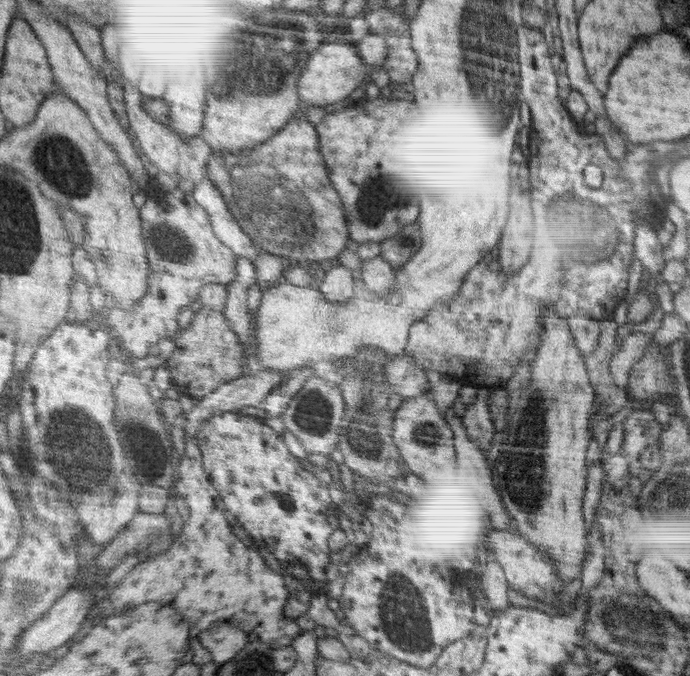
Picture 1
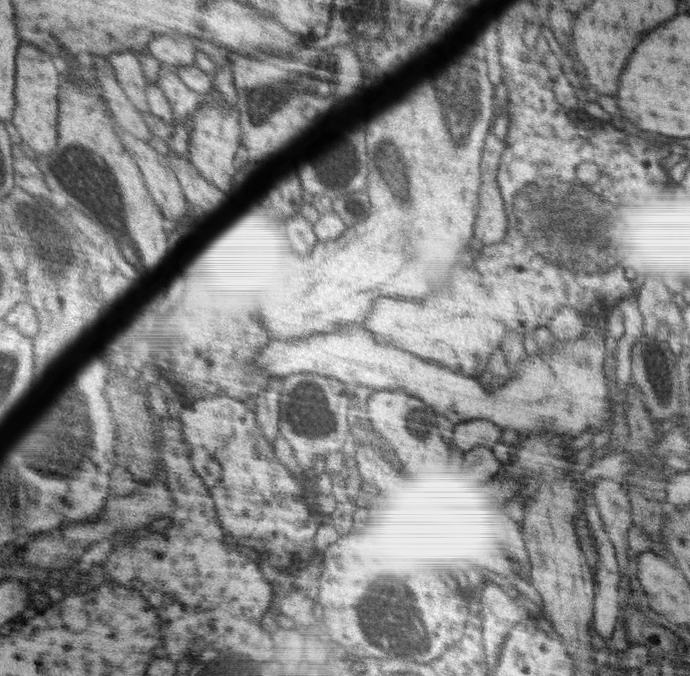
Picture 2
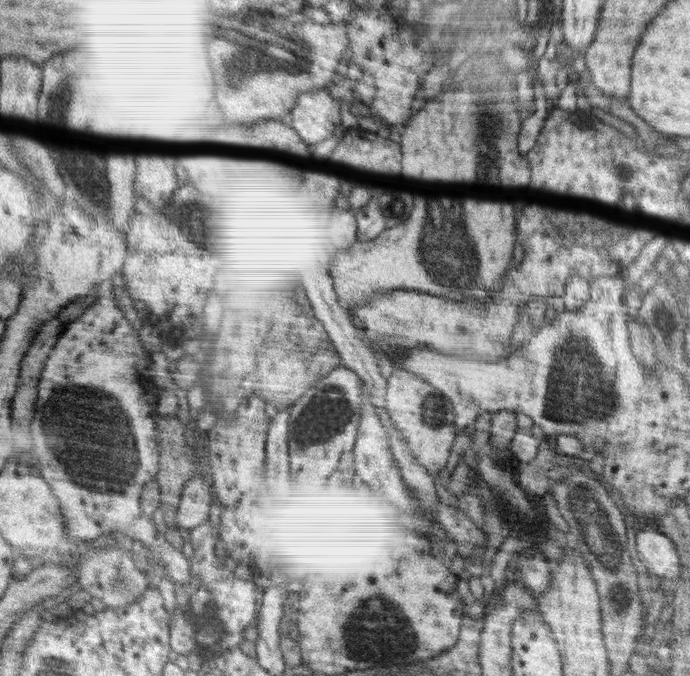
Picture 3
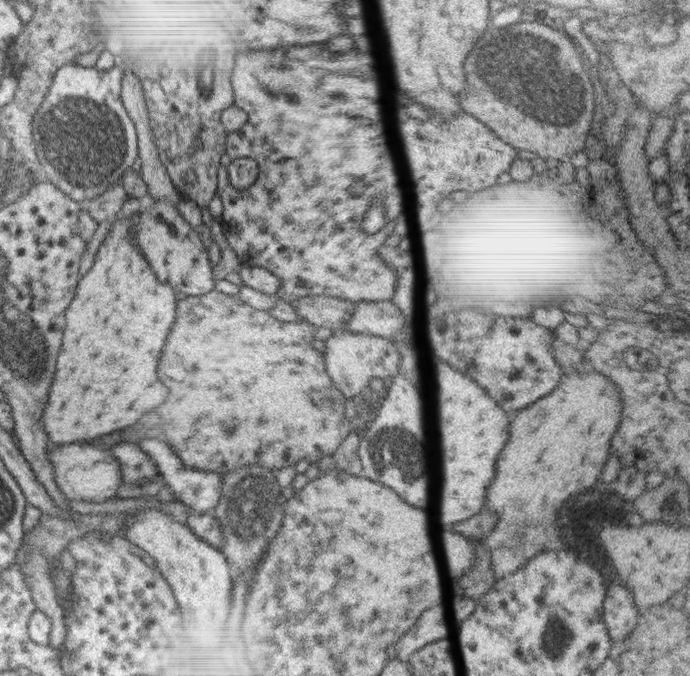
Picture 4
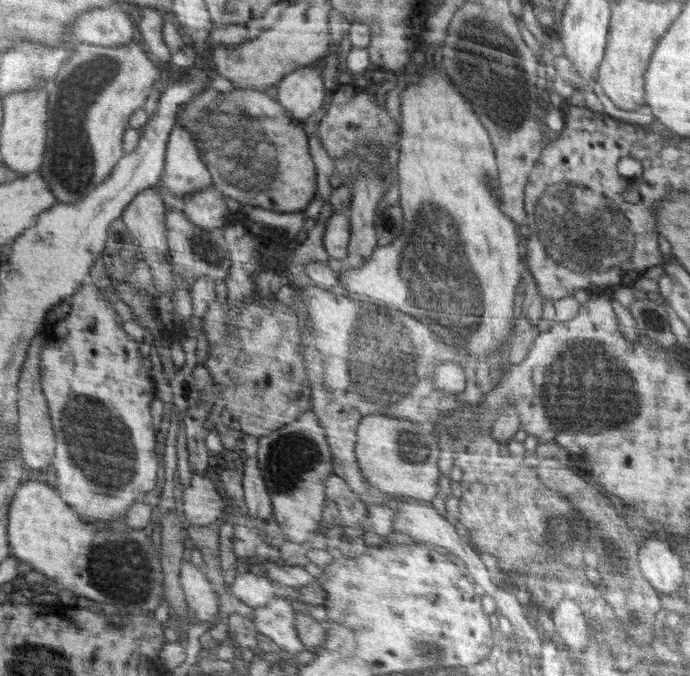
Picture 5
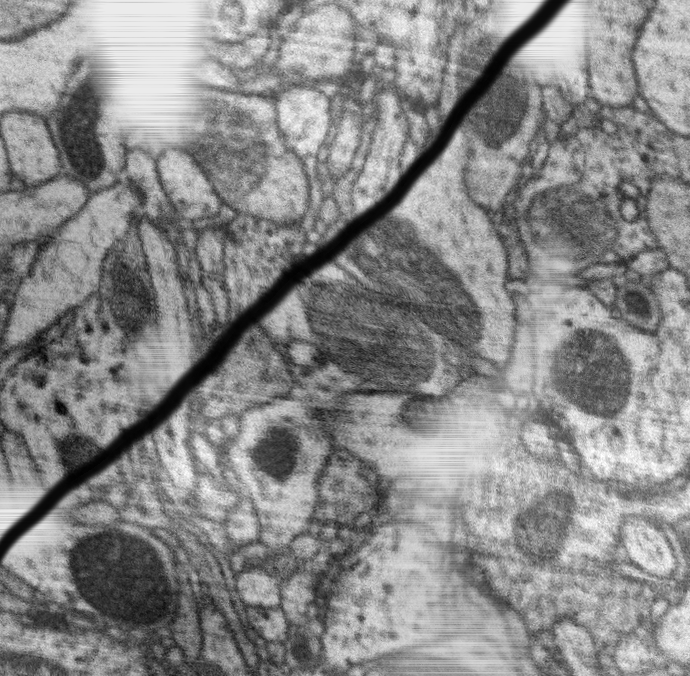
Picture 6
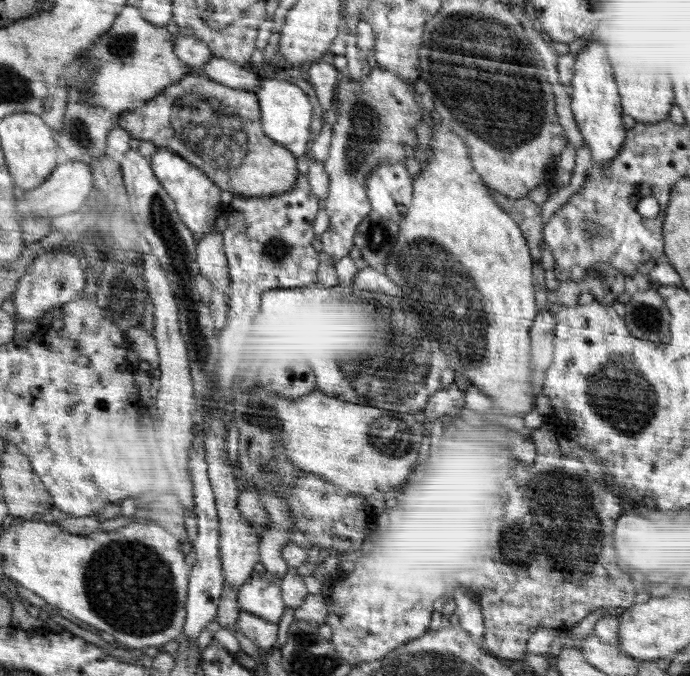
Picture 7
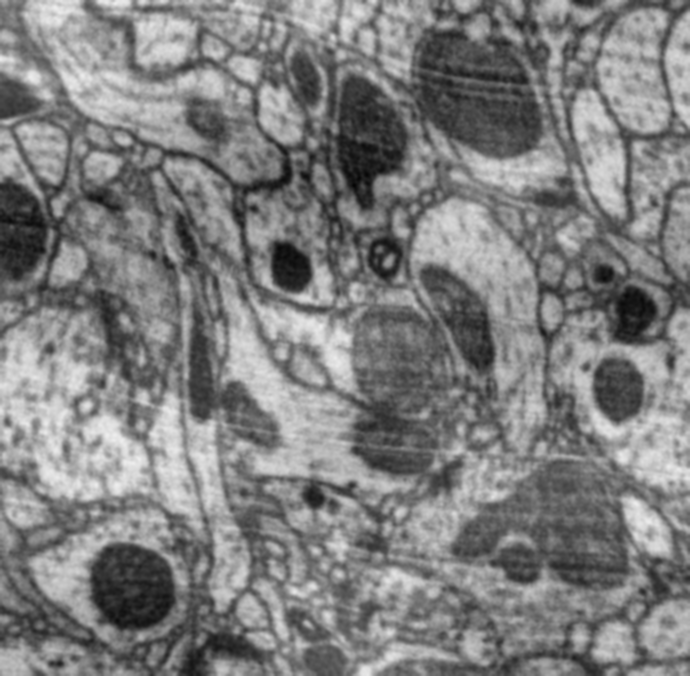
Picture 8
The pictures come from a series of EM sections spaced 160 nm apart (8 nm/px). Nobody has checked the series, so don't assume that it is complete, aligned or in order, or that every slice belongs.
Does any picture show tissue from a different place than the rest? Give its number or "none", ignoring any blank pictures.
4

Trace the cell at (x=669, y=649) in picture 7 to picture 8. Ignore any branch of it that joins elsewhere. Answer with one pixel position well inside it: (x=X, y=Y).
(x=672, y=632)

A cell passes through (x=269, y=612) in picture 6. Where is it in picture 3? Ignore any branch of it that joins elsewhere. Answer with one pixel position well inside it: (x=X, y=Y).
(x=269, y=654)

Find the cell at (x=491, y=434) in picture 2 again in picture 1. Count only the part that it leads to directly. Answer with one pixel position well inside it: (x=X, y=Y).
(x=478, y=423)

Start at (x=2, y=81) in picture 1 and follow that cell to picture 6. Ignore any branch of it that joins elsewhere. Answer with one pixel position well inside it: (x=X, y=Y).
(x=34, y=158)

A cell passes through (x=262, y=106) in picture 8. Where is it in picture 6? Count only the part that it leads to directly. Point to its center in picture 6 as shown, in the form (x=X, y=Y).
(x=303, y=115)

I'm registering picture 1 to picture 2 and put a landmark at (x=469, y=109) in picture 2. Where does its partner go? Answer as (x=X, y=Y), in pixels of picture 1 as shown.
(x=499, y=122)

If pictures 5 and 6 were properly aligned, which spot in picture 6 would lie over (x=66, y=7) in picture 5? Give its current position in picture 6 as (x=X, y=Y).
(x=53, y=17)

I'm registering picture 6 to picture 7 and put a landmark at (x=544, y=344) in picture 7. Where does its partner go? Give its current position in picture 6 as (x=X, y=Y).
(x=532, y=330)

